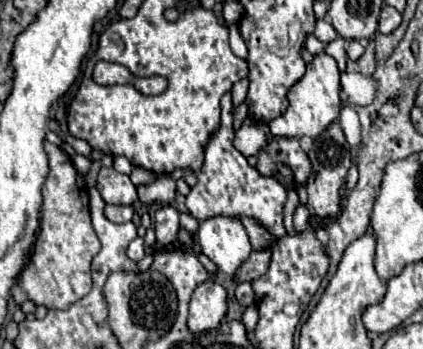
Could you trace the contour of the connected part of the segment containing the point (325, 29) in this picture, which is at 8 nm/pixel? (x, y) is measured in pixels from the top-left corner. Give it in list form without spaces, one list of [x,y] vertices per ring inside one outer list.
[[[320,19],[318,25],[316,25],[316,29],[314,29],[314,37],[316,37],[322,45],[328,45],[330,41],[338,39],[338,33],[336,33],[336,29],[334,29],[326,19]]]

